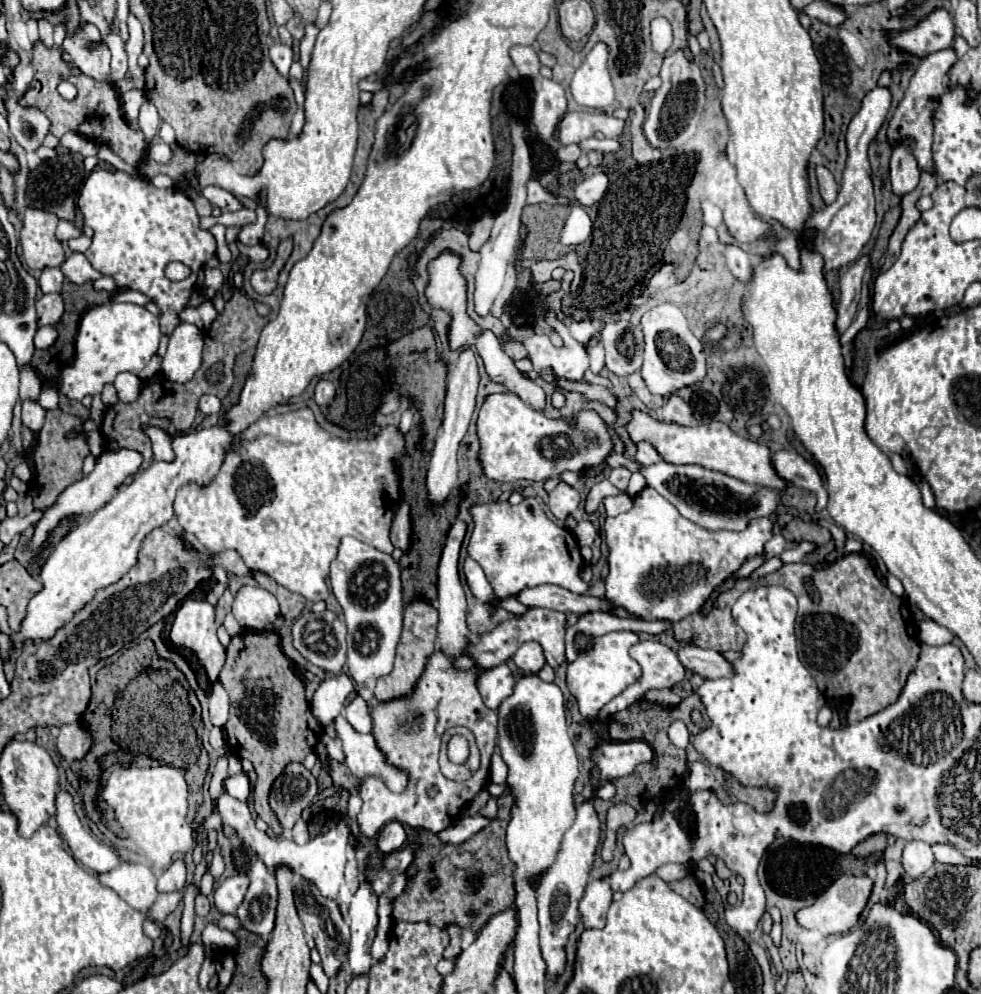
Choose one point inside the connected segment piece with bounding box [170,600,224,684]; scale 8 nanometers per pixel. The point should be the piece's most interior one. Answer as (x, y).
(194, 628)

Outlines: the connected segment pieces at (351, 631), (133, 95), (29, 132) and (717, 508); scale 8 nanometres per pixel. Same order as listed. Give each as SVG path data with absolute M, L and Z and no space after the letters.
M346 536L340 542L338 556L330 566L330 584L338 604L344 610L348 626L348 674L364 684L386 676L394 664L394 650L402 632L402 582L400 566L390 554Z
M130 90L130 92L126 92L126 94L120 96L122 108L124 108L126 118L128 118L130 122L138 120L138 110L140 110L140 106L142 106L144 100L146 100L146 98L144 98L144 92L140 92L140 90Z
M22 92L4 96L6 120L10 124L10 134L14 136L14 140L26 152L36 152L50 132L50 118L36 106L22 106L22 96Z
M614 452L606 458L606 462L602 466L598 466L590 472L598 474L604 466L612 466L612 468L622 466L622 468L628 468L630 472L642 472L646 478L646 484L650 488L654 488L656 492L660 492L666 500L670 500L684 518L688 518L694 524L708 528L708 530L744 530L752 518L770 516L780 504L778 492L774 492L770 488L746 484L732 476L726 476L726 474L720 474L714 470L706 470L702 466L690 466L690 464L676 466L676 464L668 464L664 460L660 460L658 464L652 464L652 466L640 466L636 460L624 458L624 454Z

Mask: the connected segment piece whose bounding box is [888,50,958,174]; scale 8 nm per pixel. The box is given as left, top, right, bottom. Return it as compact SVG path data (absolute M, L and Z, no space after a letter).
M942 50L942 52L934 52L928 58L922 60L922 64L916 68L914 76L910 78L910 84L904 92L902 102L898 104L898 108L894 110L894 116L888 124L888 142L890 146L898 146L904 140L912 140L912 154L918 162L918 168L922 172L930 172L934 174L934 162L932 162L932 132L934 132L934 120L932 120L932 112L938 104L940 94L944 94L946 86L948 86L948 70L954 66L956 62L956 52L954 50Z

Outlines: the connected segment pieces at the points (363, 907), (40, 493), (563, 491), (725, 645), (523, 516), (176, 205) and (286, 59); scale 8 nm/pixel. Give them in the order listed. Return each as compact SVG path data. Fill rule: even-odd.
M362 880L348 910L350 932L352 932L350 950L348 950L348 966L350 966L352 978L366 976L370 972L370 966L372 966L370 946L376 936L376 924L378 924L376 908L378 908L378 898L372 894L370 884Z
M60 408L50 410L46 414L46 422L44 428L40 430L36 444L34 444L34 452L32 452L32 462L34 462L34 470L36 470L36 480L34 486L30 486L28 494L34 500L34 508L46 508L52 502L56 502L56 498L60 496L60 490L64 490L64 486L70 486L72 482L78 482L82 478L82 462L84 458L90 454L88 446L86 446L86 434L80 434L78 438L66 438L66 432L70 430L78 430L82 426L82 420L76 416L70 416L66 412L62 412Z
M560 482L550 494L548 494L548 506L552 510L552 514L558 520L564 520L566 516L570 516L578 506L580 506L582 498L580 492L576 488L572 488L566 482Z
M736 580L734 586L732 586L732 590L722 592L722 594L716 598L712 610L710 610L706 616L702 616L700 612L696 612L696 614L690 614L688 618L682 618L680 622L674 622L674 624L672 624L672 630L674 630L676 640L678 640L678 642L684 640L684 642L696 644L696 646L700 646L700 648L712 648L712 650L716 650L716 652L740 650L740 648L744 646L744 642L746 642L746 634L744 634L744 630L732 620L732 614L730 614L730 608L732 608L732 604L736 602L736 598L740 596L740 590L746 590L746 580Z
M525 497L524 502L518 506L512 506L508 502L472 506L472 516L474 516L476 528L474 528L470 544L468 544L468 554L482 566L482 570L486 572L486 578L490 580L494 594L498 598L516 596L520 590L524 590L528 586L540 586L540 584L548 584L548 582L558 584L576 594L584 594L588 590L588 584L580 578L584 560L582 560L576 538L572 536L572 532L568 532L566 528L552 522L546 516L546 512L542 510L542 506L536 502L536 498Z
M96 168L82 186L82 192L78 198L78 208L84 214L84 224L94 230L92 246L86 250L88 262L100 274L112 276L116 280L118 288L122 288L122 290L130 288L130 290L138 290L138 292L150 296L162 310L162 316L160 316L162 332L172 334L172 330L180 324L178 314L184 310L188 298L192 296L192 290L194 290L194 284L198 278L198 270L216 252L216 240L208 230L200 228L200 224L198 224L200 218L196 214L192 200L178 188L162 190L162 188L154 188L148 180L142 180L142 178L132 180L126 172L120 172L120 170L112 172L112 170ZM174 260L190 266L190 270L192 270L192 274L182 282L172 282L164 274L166 264L174 262Z
M274 44L274 46L270 48L270 58L272 58L276 70L278 70L282 76L288 76L288 70L290 70L290 66L292 66L292 62L294 62L294 58L292 58L292 48L290 48L290 46L284 46L284 44Z

